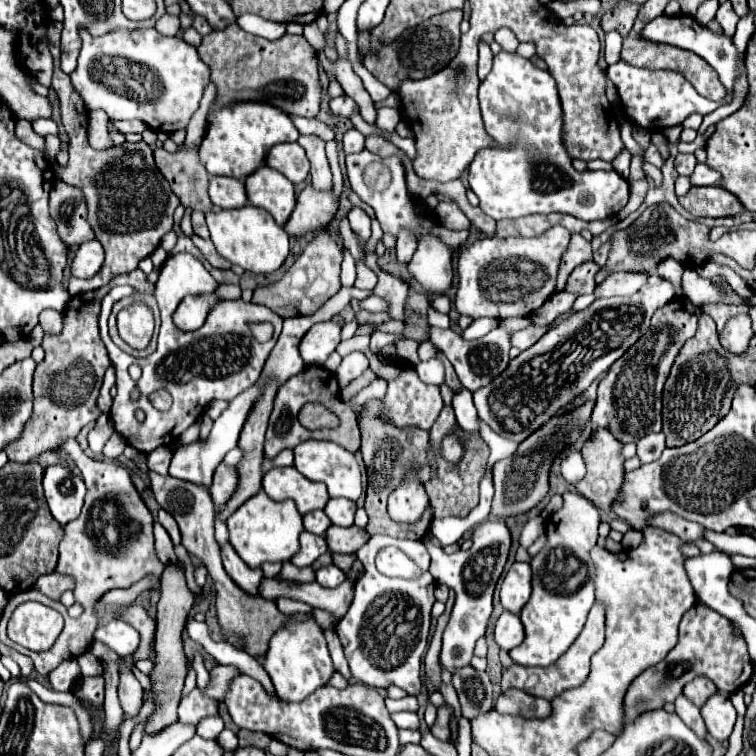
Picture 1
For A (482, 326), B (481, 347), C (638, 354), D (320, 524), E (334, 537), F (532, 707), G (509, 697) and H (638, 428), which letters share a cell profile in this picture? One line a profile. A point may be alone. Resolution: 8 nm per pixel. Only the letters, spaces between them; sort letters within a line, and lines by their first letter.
A
B
C H
D
E
F G

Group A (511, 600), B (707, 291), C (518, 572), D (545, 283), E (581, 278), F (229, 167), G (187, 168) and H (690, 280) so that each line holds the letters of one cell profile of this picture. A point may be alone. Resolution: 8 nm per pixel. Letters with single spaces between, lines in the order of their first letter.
A C
B H
D
E
F
G

